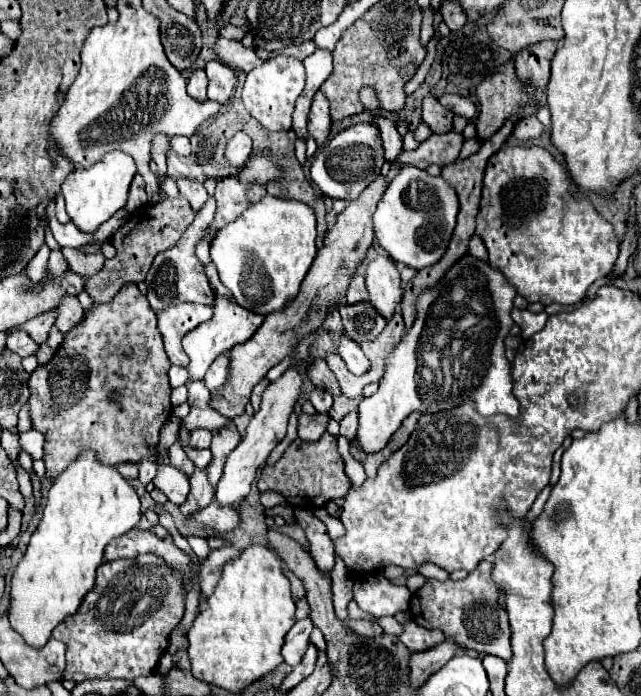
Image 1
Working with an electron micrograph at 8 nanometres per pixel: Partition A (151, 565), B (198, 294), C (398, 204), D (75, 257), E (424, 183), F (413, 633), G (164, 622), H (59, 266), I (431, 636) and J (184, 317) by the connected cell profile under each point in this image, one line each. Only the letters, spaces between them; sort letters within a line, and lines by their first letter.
A G
B
C E
D
F I
H
J

